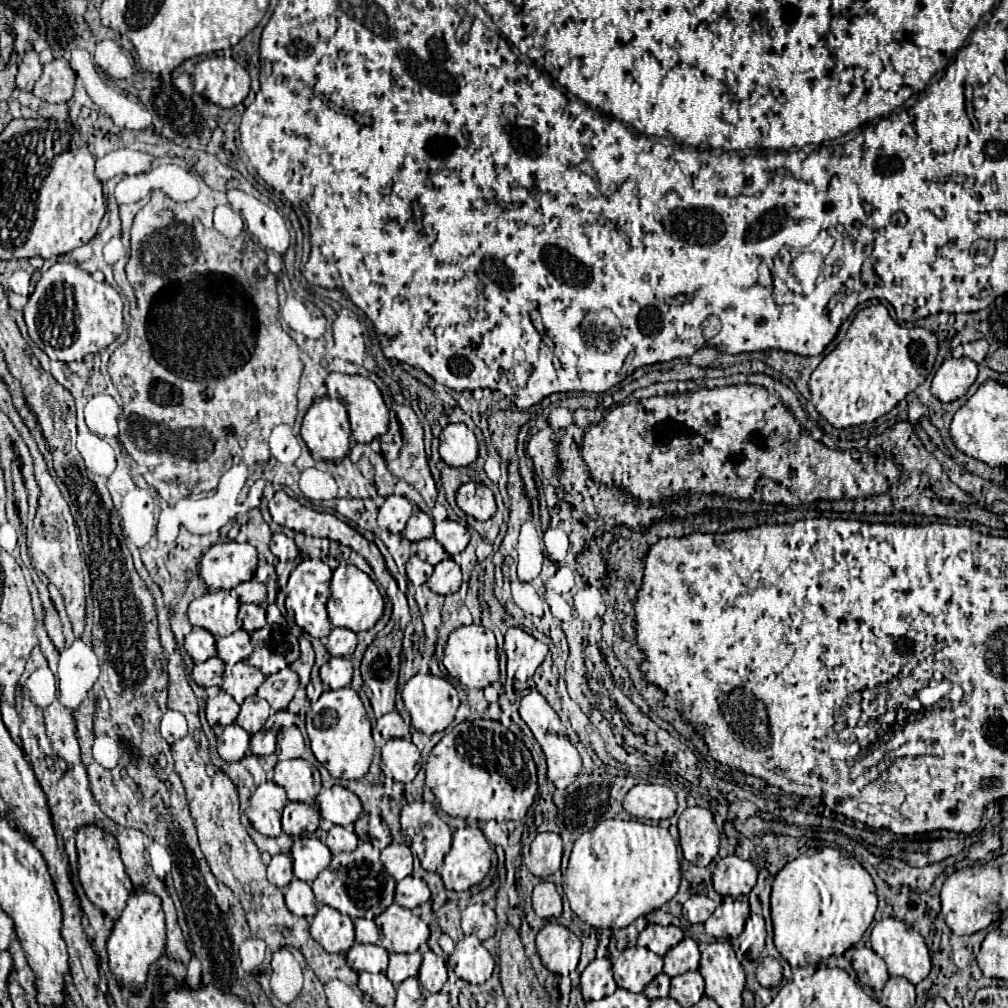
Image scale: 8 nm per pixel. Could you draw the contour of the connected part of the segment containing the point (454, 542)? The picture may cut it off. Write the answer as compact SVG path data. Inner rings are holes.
M443 520L439 524L435 524L435 540L451 554L459 554L467 548L469 544L469 532L463 524L455 522L455 520Z

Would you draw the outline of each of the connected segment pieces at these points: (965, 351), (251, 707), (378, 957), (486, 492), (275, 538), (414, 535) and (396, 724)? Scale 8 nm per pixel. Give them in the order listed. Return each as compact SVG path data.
M975 340L975 342L971 342L969 346L967 346L967 344L959 344L959 346L953 350L953 356L955 356L955 358L967 356L967 358L971 358L971 360L975 360L975 362L979 364L979 362L985 360L987 350L989 350L989 342L987 342L987 340Z
M249 696L245 698L245 702L241 704L241 712L237 716L237 724L241 728L245 728L249 734L255 734L263 728L265 720L269 718L269 704L265 700L261 700L259 696Z
M353 944L345 958L347 964L357 972L385 972L389 952L379 944Z
M467 482L457 490L457 506L475 520L489 520L495 514L493 492L477 482Z
M274 533L270 541L270 550L279 561L290 561L299 555L294 539L284 533Z
M415 510L413 516L409 518L403 534L411 542L419 542L423 538L431 538L433 536L433 520L431 520L431 516L425 514L423 510Z
M389 712L377 720L377 730L385 740L389 740L389 738L403 738L409 732L409 726L403 722L399 712Z

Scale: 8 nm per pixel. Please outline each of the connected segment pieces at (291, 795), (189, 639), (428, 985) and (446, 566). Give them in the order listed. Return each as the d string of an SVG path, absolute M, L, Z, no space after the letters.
M301 758L277 762L273 780L287 790L287 798L291 802L313 804L315 796L319 794L313 780L313 764Z
M193 628L191 634L185 636L185 650L195 662L205 662L217 656L213 634L207 634L207 630L199 630L199 628Z
M431 950L423 954L423 964L419 970L421 984L425 986L425 990L429 990L431 994L439 992L443 988L443 984L447 982L447 966L445 966L445 958L433 954Z
M451 558L439 562L435 566L435 572L427 580L427 584L435 594L441 594L441 596L457 592L459 586L461 586L461 568L459 568L459 564L455 564L455 560L451 560Z

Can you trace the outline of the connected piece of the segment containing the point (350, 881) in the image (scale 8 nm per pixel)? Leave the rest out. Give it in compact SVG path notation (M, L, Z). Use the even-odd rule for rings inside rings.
M361 842L349 854L335 854L329 868L325 868L311 884L319 902L337 908L341 914L349 914L351 918L377 918L387 906L391 906L395 894L393 886L395 882L383 872L379 850L371 846L371 842ZM385 890L391 890L391 894L385 894Z

